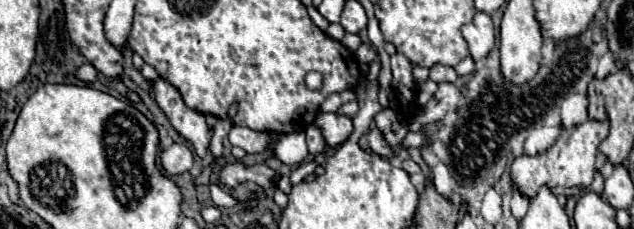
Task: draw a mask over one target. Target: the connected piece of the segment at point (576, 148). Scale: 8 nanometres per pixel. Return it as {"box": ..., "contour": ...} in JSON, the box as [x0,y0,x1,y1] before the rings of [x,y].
{"box":[510,121,608,199],"contour":[[[586,121],[574,129],[560,129],[560,135],[554,147],[550,147],[546,153],[536,157],[522,155],[512,163],[510,175],[512,175],[514,187],[518,187],[518,191],[528,199],[532,199],[544,185],[554,195],[574,197],[584,193],[594,179],[594,161],[596,161],[598,145],[606,139],[606,135],[608,135],[606,121]]]}

